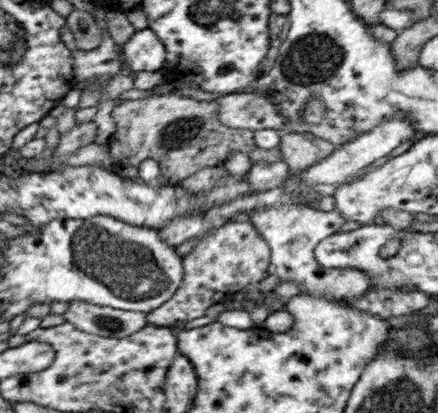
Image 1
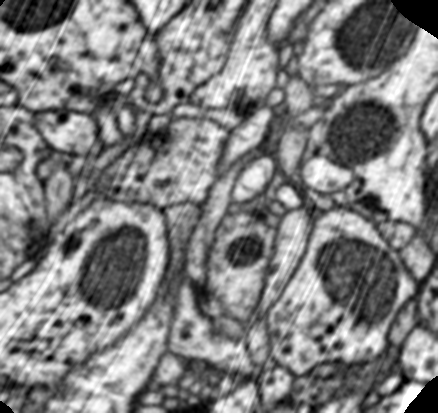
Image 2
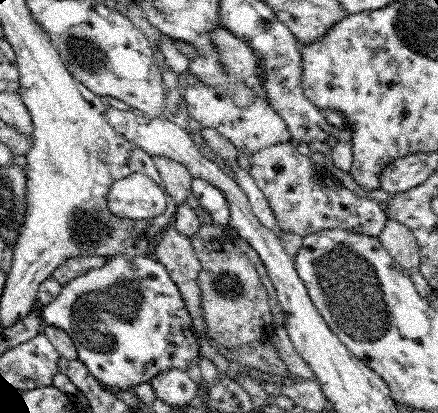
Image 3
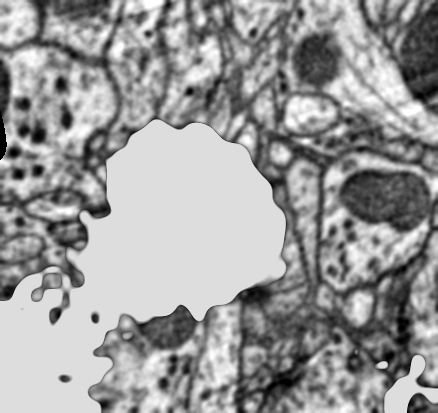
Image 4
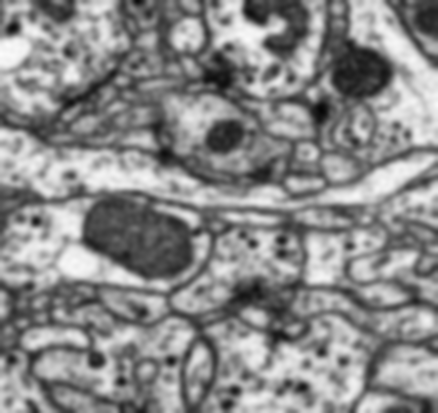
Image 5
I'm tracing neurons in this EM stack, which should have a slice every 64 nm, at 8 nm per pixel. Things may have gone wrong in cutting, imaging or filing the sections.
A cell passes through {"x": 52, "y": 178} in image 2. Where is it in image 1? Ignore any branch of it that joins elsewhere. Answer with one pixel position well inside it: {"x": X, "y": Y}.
{"x": 110, "y": 323}

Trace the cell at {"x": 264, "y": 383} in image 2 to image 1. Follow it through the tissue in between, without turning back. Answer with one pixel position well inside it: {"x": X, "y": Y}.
{"x": 144, "y": 53}

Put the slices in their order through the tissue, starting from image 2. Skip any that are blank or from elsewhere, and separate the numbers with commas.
2, 4, 3, 5, 1

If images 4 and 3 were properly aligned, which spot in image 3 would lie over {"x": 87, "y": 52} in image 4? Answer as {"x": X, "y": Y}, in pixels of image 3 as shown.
{"x": 319, "y": 41}

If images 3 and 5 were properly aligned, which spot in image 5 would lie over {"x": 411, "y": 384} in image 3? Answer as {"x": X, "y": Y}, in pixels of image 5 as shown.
{"x": 31, "y": 218}

